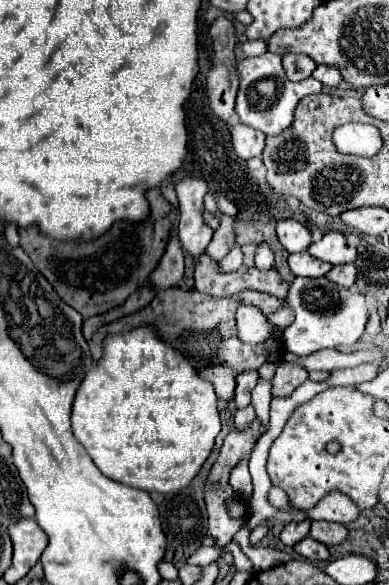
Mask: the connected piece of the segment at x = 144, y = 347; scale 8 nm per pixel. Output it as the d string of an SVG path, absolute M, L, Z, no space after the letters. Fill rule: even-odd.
M140 327L106 339L104 357L78 387L72 407L72 433L106 477L148 493L178 493L198 475L220 433L216 401L212 383L200 379L180 353L160 343L152 327Z

